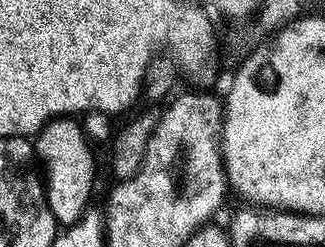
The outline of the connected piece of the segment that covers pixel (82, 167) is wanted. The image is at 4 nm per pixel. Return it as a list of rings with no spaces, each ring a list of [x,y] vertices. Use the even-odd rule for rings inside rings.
[[[55,119],[36,134],[33,147],[44,170],[46,202],[52,215],[59,226],[75,225],[91,204],[90,191],[94,183],[94,153],[90,150],[91,142],[77,120]]]

